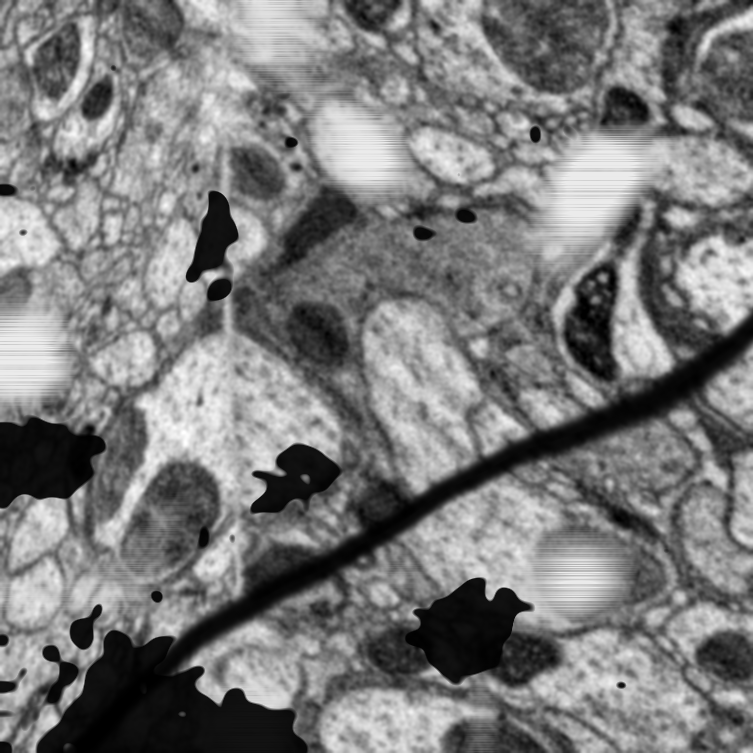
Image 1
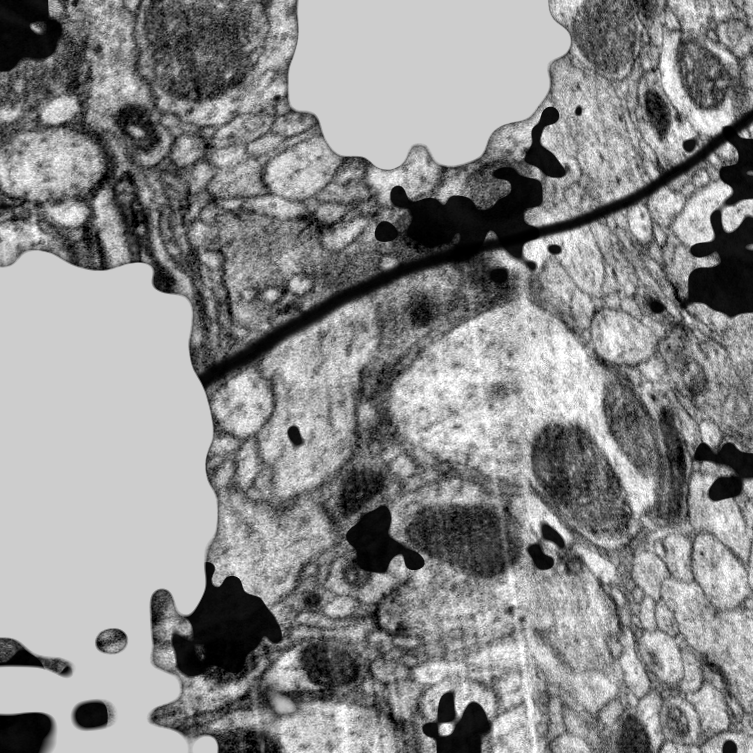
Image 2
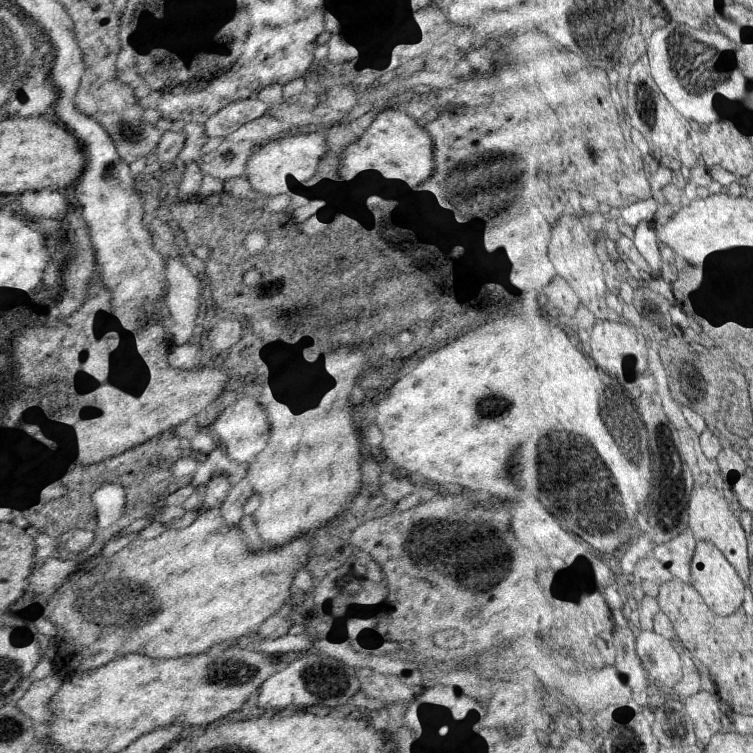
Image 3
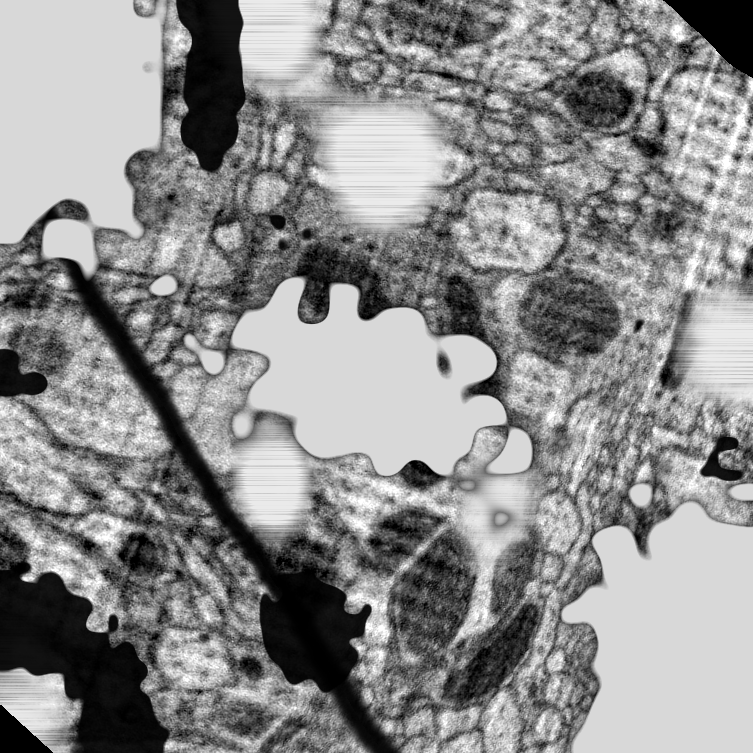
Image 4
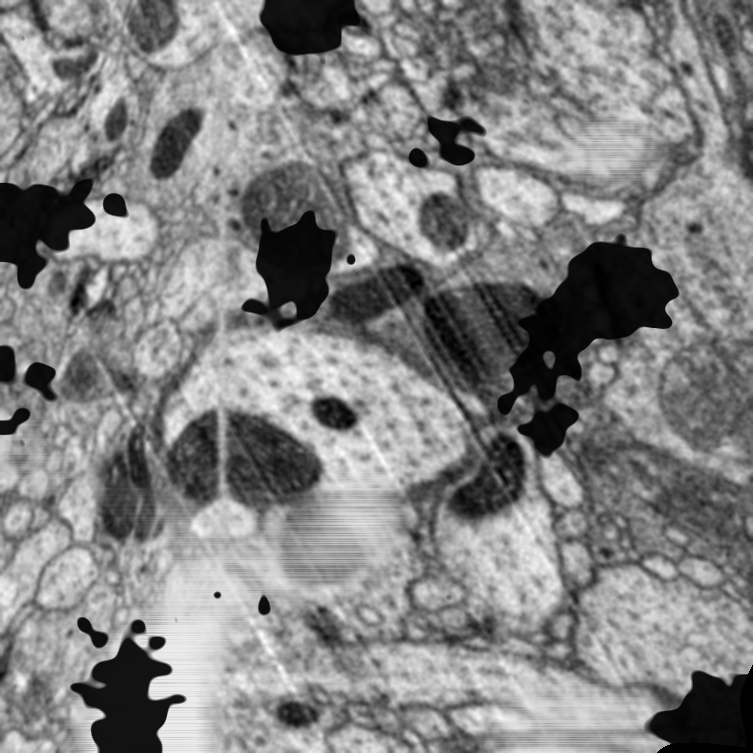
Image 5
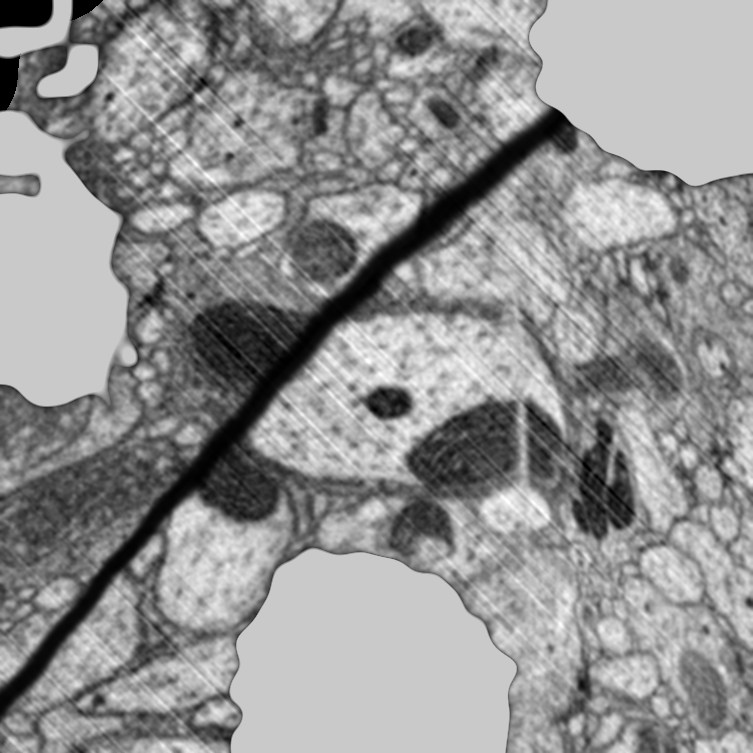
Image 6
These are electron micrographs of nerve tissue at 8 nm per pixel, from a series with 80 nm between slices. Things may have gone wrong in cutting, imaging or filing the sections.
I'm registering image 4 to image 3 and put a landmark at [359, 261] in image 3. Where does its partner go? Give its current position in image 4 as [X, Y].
[431, 286]

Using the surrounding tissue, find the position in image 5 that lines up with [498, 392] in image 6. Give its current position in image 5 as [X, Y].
[244, 402]

